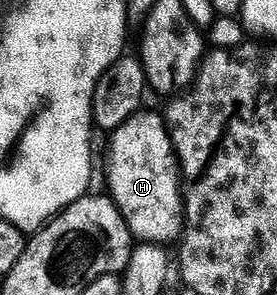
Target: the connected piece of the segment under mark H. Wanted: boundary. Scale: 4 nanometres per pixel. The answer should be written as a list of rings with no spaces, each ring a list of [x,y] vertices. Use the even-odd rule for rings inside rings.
[[[148,109],[132,115],[120,129],[112,132],[109,143],[109,191],[114,203],[125,218],[134,240],[142,244],[169,245],[169,242],[180,240],[186,226],[185,205],[183,202],[183,176],[179,166],[177,150],[173,148],[173,138],[169,136],[169,125]]]

